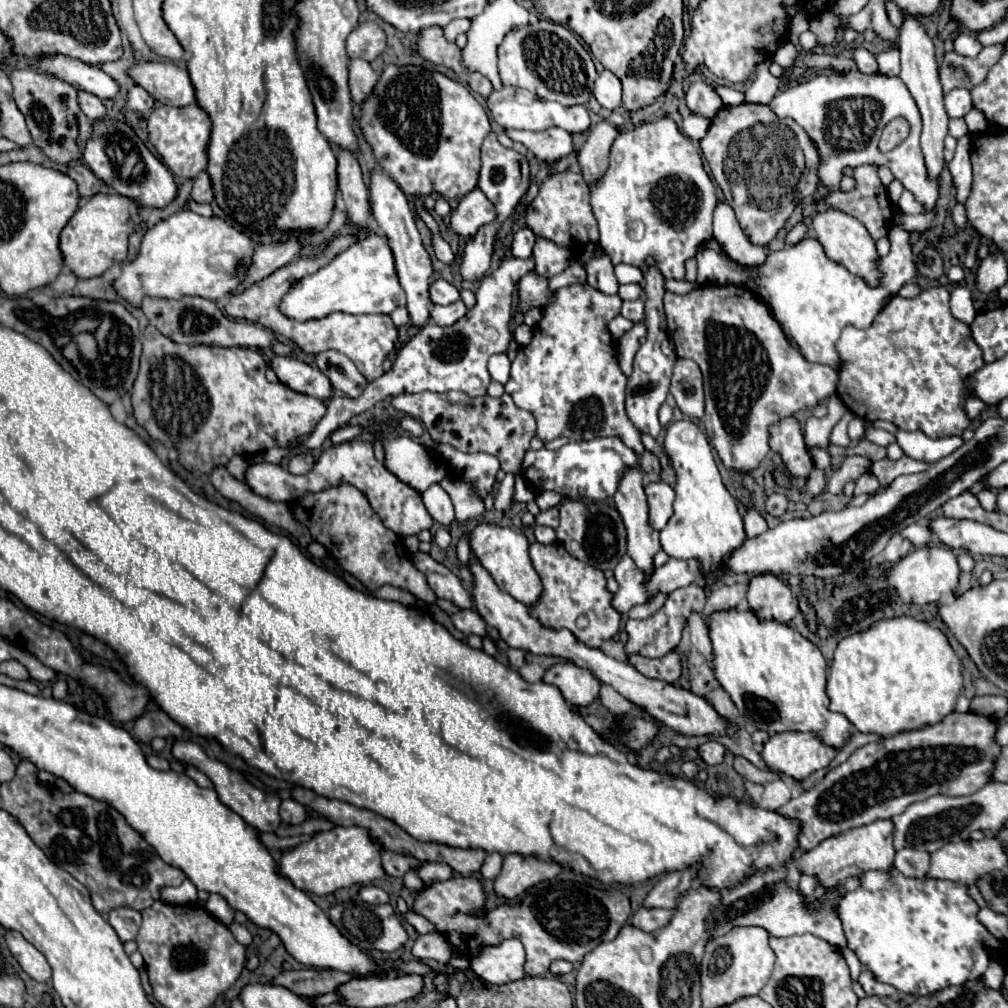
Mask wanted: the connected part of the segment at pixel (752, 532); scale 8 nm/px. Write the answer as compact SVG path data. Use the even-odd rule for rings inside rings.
M746 506L746 514L744 514L744 530L746 530L746 536L752 538L752 536L758 536L762 532L768 530L768 524L764 520L764 516L756 510L756 508L748 508Z

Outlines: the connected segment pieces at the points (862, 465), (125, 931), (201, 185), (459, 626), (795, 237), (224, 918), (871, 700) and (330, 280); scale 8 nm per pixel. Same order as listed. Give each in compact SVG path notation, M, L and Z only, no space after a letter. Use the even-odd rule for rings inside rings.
M848 456L840 464L840 468L834 470L834 474L830 476L826 490L830 494L842 494L846 482L858 480L862 474L868 474L870 468L872 468L872 462L868 458L864 458L864 456Z
M114 908L112 912L108 912L108 922L116 930L118 938L122 942L128 942L128 940L136 938L142 916L134 908Z
M206 170L200 172L200 176L196 176L194 186L192 186L192 198L196 202L212 202L214 200L214 190L212 190L212 182Z
M460 610L458 614L452 614L452 624L456 626L456 630L460 630L466 636L468 634L478 634L478 636L486 634L486 622L474 610Z
M798 222L790 232L788 232L788 236L786 236L786 242L788 244L798 244L804 236L806 236L806 232L808 232L808 228L806 228L806 224L804 222Z
M210 894L208 898L208 912L218 918L222 924L230 924L234 920L234 910L228 906L228 902L220 894Z
M912 616L884 618L866 632L840 640L828 674L830 710L844 714L860 732L894 736L936 724L954 710L962 688L960 660L948 638Z
M368 234L364 240L338 254L316 274L304 276L300 282L296 282L290 292L282 298L280 310L286 316L296 318L298 322L306 322L314 318L324 318L332 312L390 314L398 306L406 306L406 296L398 282L388 238Z

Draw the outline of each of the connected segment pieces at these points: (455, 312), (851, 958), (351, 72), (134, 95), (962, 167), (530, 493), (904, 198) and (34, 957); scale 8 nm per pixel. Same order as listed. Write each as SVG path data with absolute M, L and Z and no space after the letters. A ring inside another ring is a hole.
M454 302L454 304L448 304L448 306L438 306L434 304L432 310L430 310L430 322L438 324L438 326L452 326L456 320L460 320L464 314L466 314L466 306L464 302Z
M844 948L844 950L842 950L842 956L844 956L844 960L848 962L848 968L850 968L852 980L858 980L860 972L862 972L862 964L860 964L858 956L856 956L856 954L854 954L850 948Z
M360 58L350 60L350 64L348 64L348 86L350 86L350 96L356 104L362 104L366 100L366 96L372 92L376 82L378 82L378 76L366 60L360 60Z
M138 84L134 88L130 88L130 92L128 92L128 110L136 110L136 112L152 110L156 104L158 104L156 98L152 94L148 94L144 88L140 88Z
M962 136L958 140L958 148L954 158L948 162L948 170L952 174L954 180L954 188L956 188L956 200L960 204L966 202L966 198L970 196L972 190L972 166L970 166L970 136Z
M520 472L516 474L516 484L514 484L514 496L512 500L518 504L528 504L530 500L534 500L534 490L528 484L528 480L524 480L524 476L520 476Z
M902 192L900 200L898 200L898 210L902 210L904 214L920 214L920 206L916 206L914 196L910 192Z
M8 930L6 932L6 944L12 952L12 956L16 958L16 962L22 966L22 970L34 978L36 982L46 982L52 978L52 968L46 962L44 954L38 952L28 940L24 940L24 936L20 932Z

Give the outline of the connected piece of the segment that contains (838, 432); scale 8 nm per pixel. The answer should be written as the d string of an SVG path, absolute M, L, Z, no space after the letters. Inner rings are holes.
M847 410L845 415L842 417L842 419L836 424L836 426L833 428L831 436L830 436L830 443L837 445L837 446L849 446L851 440L848 438L847 434L847 427L854 417L854 414L850 412L850 410Z

